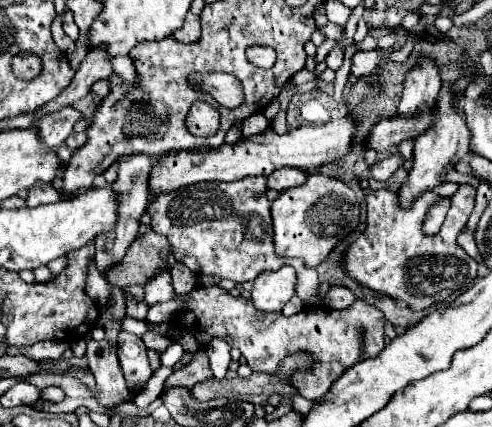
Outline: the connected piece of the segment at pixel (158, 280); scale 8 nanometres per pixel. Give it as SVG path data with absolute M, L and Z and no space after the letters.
M168 271L158 273L158 275L146 285L146 303L148 303L148 305L172 301L174 297L176 297L176 293L174 293L172 277L170 277Z

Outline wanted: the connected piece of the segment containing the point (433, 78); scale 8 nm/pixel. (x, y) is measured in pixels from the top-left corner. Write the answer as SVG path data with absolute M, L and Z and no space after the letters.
M418 57L416 65L404 77L404 91L398 105L398 115L414 117L434 107L442 79L434 59Z

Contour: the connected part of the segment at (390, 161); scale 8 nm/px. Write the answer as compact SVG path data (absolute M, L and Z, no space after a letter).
M392 153L388 157L384 157L382 161L378 161L376 165L370 167L370 175L378 181L388 181L388 177L392 177L392 173L396 169L400 169L404 165L404 157L400 153Z

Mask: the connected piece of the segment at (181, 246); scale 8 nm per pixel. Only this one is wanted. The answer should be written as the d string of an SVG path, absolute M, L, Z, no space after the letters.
M246 177L232 183L220 183L220 181L196 183L178 191L160 193L156 203L148 207L148 215L152 217L152 229L168 237L174 259L186 265L192 273L218 275L234 283L246 283L254 281L264 271L276 271L284 265L282 257L276 255L272 245L272 215L270 215L272 203L268 201L266 191L268 191L266 177Z

